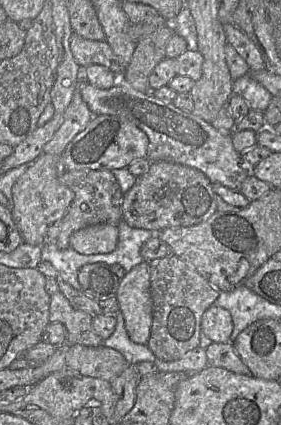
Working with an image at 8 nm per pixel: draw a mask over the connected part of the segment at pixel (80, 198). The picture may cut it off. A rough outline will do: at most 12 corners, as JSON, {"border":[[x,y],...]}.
{"border":[[64,170],[75,196],[43,244],[66,249],[75,231],[118,225],[123,192],[111,170]]}

